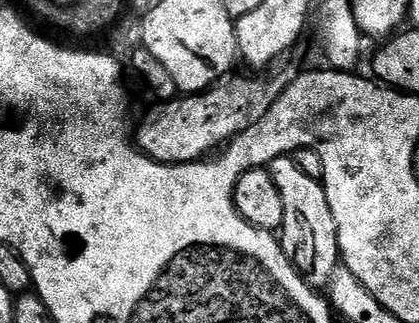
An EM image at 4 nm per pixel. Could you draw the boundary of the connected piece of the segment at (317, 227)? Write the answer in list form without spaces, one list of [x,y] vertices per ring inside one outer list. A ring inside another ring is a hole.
[[[293,157],[273,159],[268,164],[268,170],[284,201],[284,221],[280,228],[282,251],[308,286],[315,289],[329,288],[330,278],[340,266],[340,256],[338,230],[332,217],[332,205],[328,205],[326,188],[319,180],[307,177],[297,167]]]

